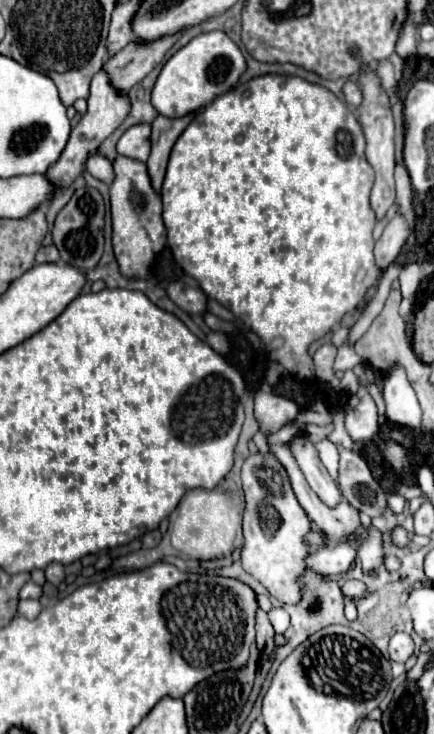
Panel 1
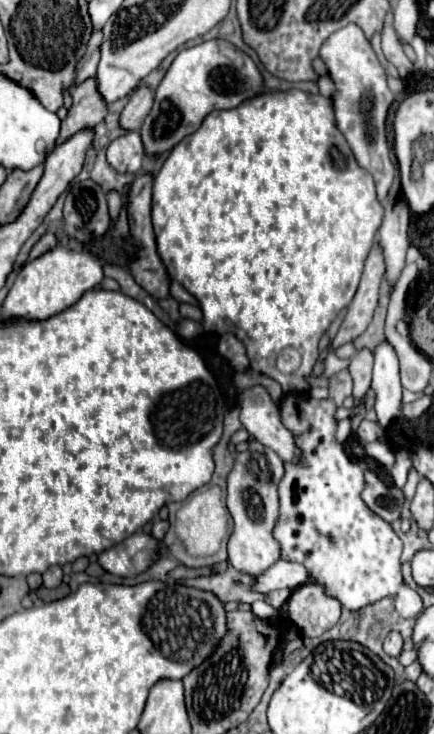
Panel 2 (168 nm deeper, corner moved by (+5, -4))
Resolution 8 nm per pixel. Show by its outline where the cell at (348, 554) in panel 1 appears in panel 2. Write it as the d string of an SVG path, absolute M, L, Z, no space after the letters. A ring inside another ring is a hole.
M279 561L273 563L263 575L253 577L253 591L257 593L271 593L275 589L295 589L303 583L309 581L309 573L303 565L293 563L293 561Z

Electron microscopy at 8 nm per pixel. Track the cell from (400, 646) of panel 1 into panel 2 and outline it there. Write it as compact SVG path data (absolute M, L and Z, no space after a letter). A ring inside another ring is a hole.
M391 631L391 633L385 637L385 641L383 641L383 649L385 649L387 655L399 657L399 653L401 653L401 649L403 649L403 639L401 639L401 635L399 635L397 631Z

